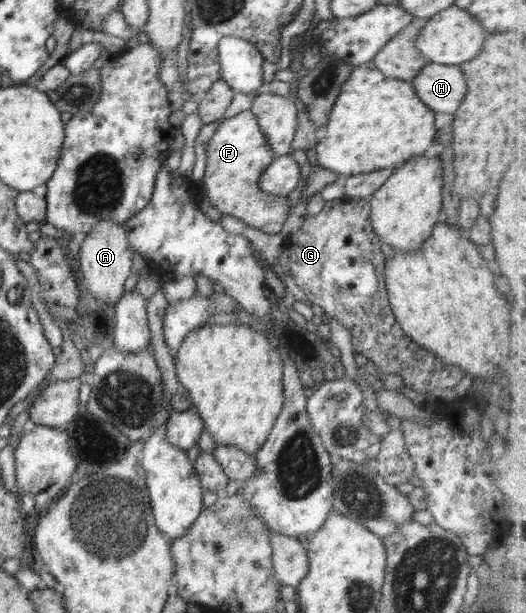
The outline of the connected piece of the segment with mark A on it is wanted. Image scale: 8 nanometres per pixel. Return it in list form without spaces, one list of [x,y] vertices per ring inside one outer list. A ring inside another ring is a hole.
[[[110,220],[99,221],[87,234],[79,236],[78,260],[81,263],[83,282],[88,293],[106,305],[114,305],[125,292],[125,281],[132,275],[132,255],[130,242],[122,226]]]

